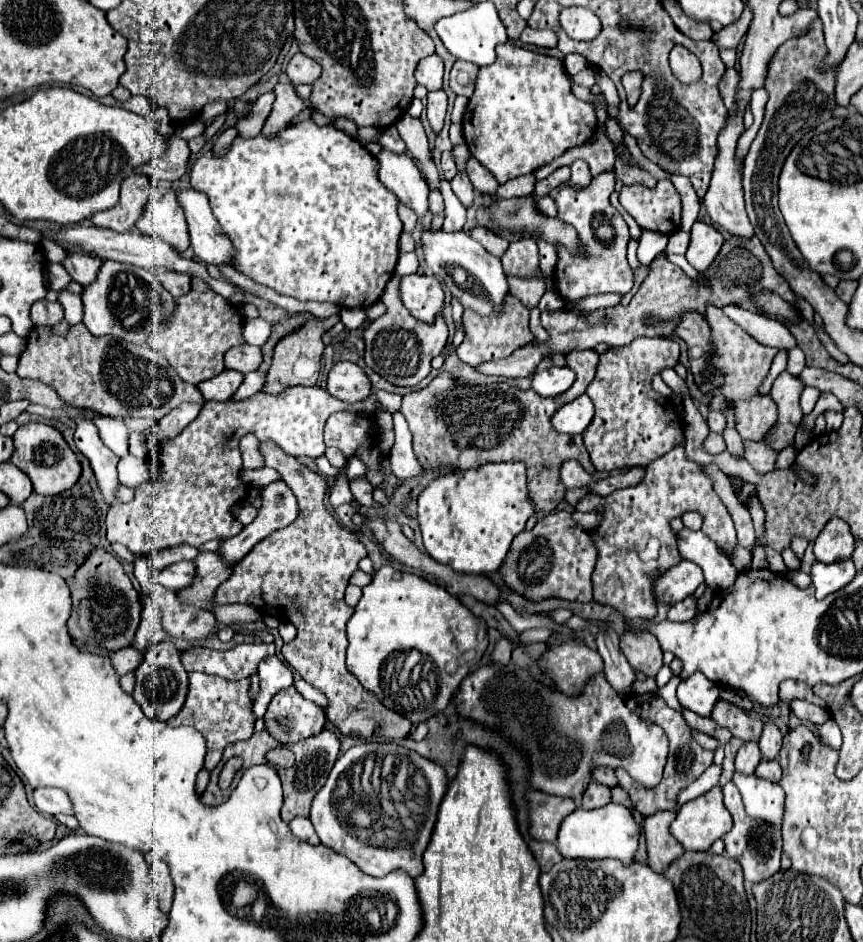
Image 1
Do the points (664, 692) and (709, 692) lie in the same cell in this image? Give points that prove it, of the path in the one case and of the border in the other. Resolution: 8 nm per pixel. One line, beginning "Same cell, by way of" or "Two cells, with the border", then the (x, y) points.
Two cells, with the border (682, 680), (681, 683), (679, 683), (679, 686), (677, 687), (676, 695), (682, 708)

